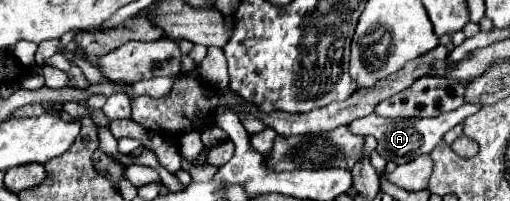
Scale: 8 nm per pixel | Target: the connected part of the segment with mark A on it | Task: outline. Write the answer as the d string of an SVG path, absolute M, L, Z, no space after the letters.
M464 104L456 111L444 113L440 117L430 117L430 119L418 119L418 117L414 117L414 119L390 119L390 117L380 117L380 115L372 113L368 117L352 121L350 131L356 135L372 135L378 141L378 147L376 147L378 153L382 157L386 157L388 161L394 161L400 165L400 163L408 163L420 155L430 153L440 143L440 139L444 137L446 131L450 131L454 125L464 121L464 117L478 113L481 107L480 104Z

